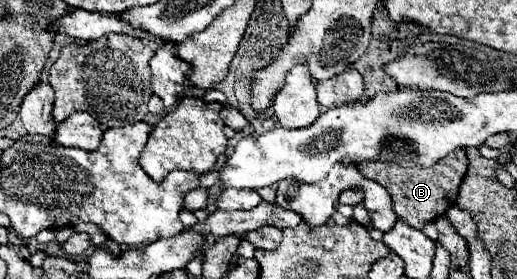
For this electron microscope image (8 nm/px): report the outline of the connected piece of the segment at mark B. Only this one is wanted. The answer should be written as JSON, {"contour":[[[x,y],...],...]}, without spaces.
{"contour":[[[457,149],[457,151],[449,153],[445,159],[441,159],[437,165],[433,165],[429,169],[415,167],[413,163],[409,163],[409,159],[399,159],[399,163],[363,161],[361,165],[357,165],[357,169],[361,171],[361,175],[365,179],[375,181],[375,183],[383,185],[389,191],[389,195],[393,199],[395,213],[399,215],[401,221],[405,221],[413,229],[423,231],[425,223],[435,221],[449,207],[455,205],[459,183],[461,183],[465,171],[467,171],[467,155],[465,155],[463,149]]]}

